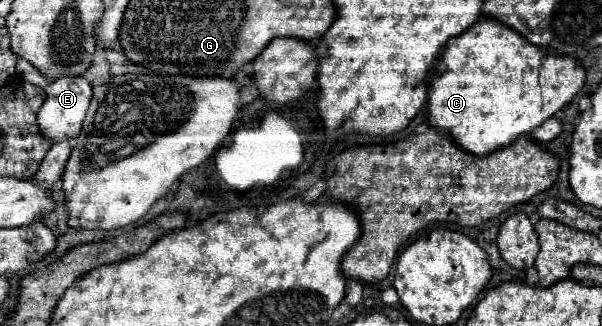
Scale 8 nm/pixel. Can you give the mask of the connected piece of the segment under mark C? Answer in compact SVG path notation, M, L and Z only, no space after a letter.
M482 17L468 31L450 39L428 87L428 119L440 131L448 131L452 139L474 155L488 155L498 147L510 145L518 135L528 135L546 119L566 107L586 83L586 69L568 55L550 55L542 47L534 47L512 27L494 17Z

